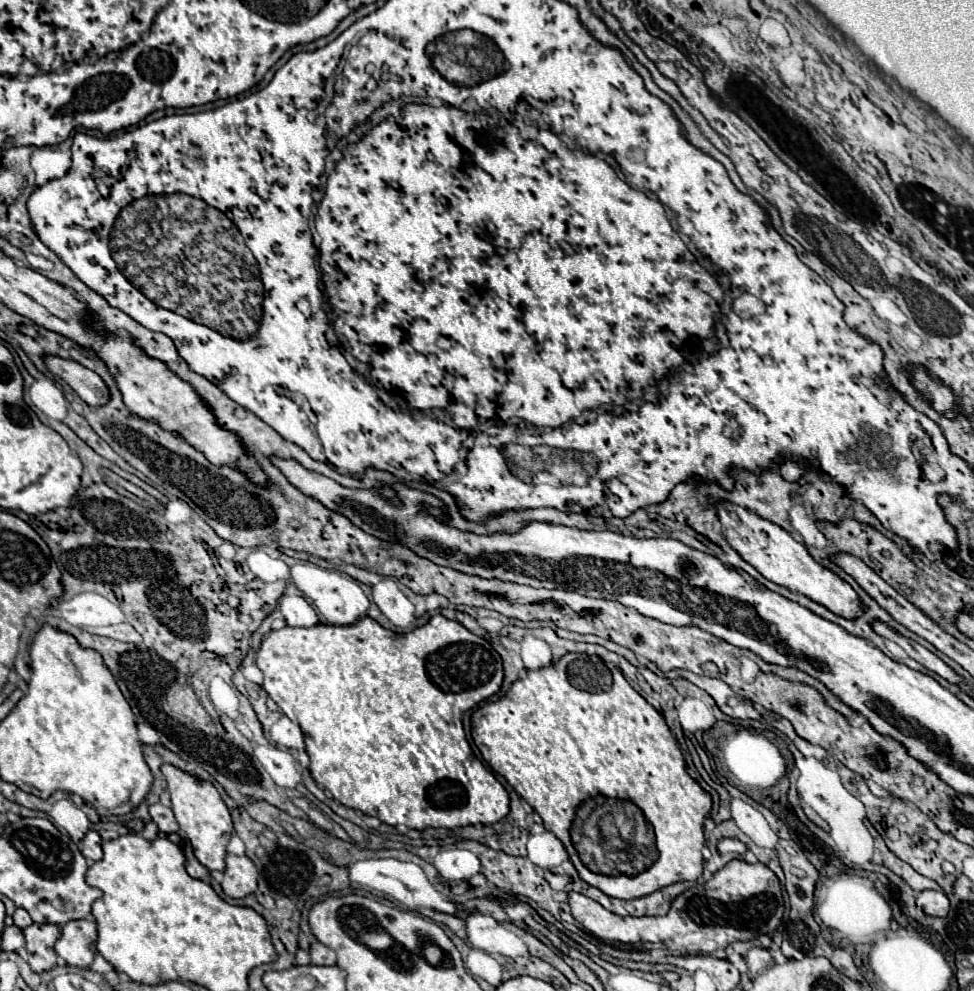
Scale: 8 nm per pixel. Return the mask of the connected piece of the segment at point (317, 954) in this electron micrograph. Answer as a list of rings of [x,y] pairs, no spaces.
[[[315,942],[309,954],[311,954],[311,964],[315,966],[335,966],[335,952],[321,942]]]

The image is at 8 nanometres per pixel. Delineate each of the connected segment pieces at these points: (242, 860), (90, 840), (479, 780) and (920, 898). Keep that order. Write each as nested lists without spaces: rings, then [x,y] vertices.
[[[227,854],[225,878],[221,882],[225,896],[245,898],[257,890],[257,868],[247,856]]]
[[[89,830],[89,832],[85,834],[85,838],[81,840],[81,844],[83,844],[81,852],[83,852],[85,858],[91,858],[91,860],[95,860],[95,862],[103,858],[103,852],[101,852],[101,838],[99,838],[99,834],[97,834],[95,830]]]
[[[441,614],[433,616],[425,626],[415,628],[411,632],[399,634],[393,630],[383,628],[379,622],[375,622],[369,616],[363,616],[359,622],[351,626],[331,626],[331,624],[315,624],[311,628],[291,628],[285,626],[281,630],[273,630],[261,644],[257,652],[257,668],[263,672],[263,688],[267,694],[279,704],[283,714],[301,726],[305,736],[307,754],[311,758],[309,772],[315,778],[317,784],[321,784],[325,790],[333,794],[337,802],[341,802],[347,808],[361,810],[367,816],[377,816],[381,822],[397,826],[405,824],[415,830],[425,828],[461,828],[461,826],[475,826],[475,824],[495,824],[503,820],[509,814],[509,794],[501,786],[501,782],[493,776],[491,770],[487,770],[473,754],[465,730],[463,730],[463,714],[465,710],[471,710],[479,702],[491,698],[495,692],[499,692],[503,682],[503,664],[499,654],[493,650],[493,646],[481,638],[469,632],[465,626],[461,626],[455,620],[449,620]]]
[[[923,890],[917,894],[917,906],[927,914],[927,916],[939,916],[945,918],[949,912],[949,900],[945,892],[935,892],[935,890]]]

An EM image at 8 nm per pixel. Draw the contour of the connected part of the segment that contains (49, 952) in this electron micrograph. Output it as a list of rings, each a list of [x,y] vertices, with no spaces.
[[[31,924],[23,930],[29,952],[29,966],[33,972],[53,970],[57,962],[57,954],[53,950],[55,942],[61,938],[61,930],[53,924]]]

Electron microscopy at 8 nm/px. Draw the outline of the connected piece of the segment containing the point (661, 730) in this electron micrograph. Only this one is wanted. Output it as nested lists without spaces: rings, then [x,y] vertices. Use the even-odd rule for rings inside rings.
[[[565,654],[565,656],[563,656],[559,662],[555,662],[555,664],[549,664],[549,666],[539,668],[539,670],[527,670],[527,676],[525,676],[525,678],[519,676],[519,680],[515,680],[515,682],[511,684],[509,692],[507,692],[501,700],[497,700],[497,702],[487,702],[487,704],[479,706],[479,708],[473,712],[471,718],[473,718],[471,736],[473,736],[475,746],[477,746],[479,752],[481,752],[483,760],[491,766],[493,772],[501,774],[501,776],[513,786],[513,790],[515,790],[523,800],[527,800],[527,804],[543,818],[545,828],[547,828],[549,832],[553,832],[553,834],[563,842],[563,846],[565,846],[565,850],[567,850],[567,854],[569,854],[569,858],[571,858],[571,862],[573,862],[573,866],[575,866],[575,870],[577,870],[577,874],[581,876],[583,882],[587,882],[589,886],[599,888],[599,890],[601,890],[603,894],[607,894],[607,896],[621,898],[621,900],[633,900],[633,898],[647,896],[647,894],[651,894],[651,892],[655,892],[655,890],[661,890],[661,888],[665,888],[665,886],[669,886],[669,884],[675,884],[675,882],[681,882],[681,880],[697,880],[697,878],[701,876],[701,872],[703,872],[703,856],[701,856],[701,850],[703,850],[703,844],[705,844],[703,820],[707,818],[707,814],[709,814],[709,810],[711,810],[711,796],[687,774],[687,770],[685,770],[685,766],[683,766],[683,764],[685,764],[685,762],[683,762],[683,754],[681,754],[681,750],[679,750],[679,746],[677,746],[677,740],[673,738],[669,726],[665,724],[663,716],[661,716],[661,714],[659,714],[659,712],[657,712],[657,710],[655,710],[655,708],[653,708],[653,706],[651,706],[651,704],[623,678],[623,674],[621,674],[619,668],[615,668],[615,666],[613,666],[613,668],[607,668],[607,666],[603,664],[603,660],[597,658],[597,656],[591,658],[591,656],[587,656],[587,654]],[[597,794],[611,796],[611,798],[625,798],[625,800],[635,802],[635,804],[645,812],[647,820],[653,824],[655,836],[657,836],[659,860],[657,860],[649,870],[645,870],[643,874],[633,876],[633,878],[629,878],[629,876],[611,878],[611,876],[603,876],[603,874],[593,874],[593,872],[589,872],[589,870],[583,866],[583,862],[579,860],[579,856],[577,856],[577,852],[575,852],[575,848],[573,848],[573,844],[571,844],[571,838],[569,838],[569,828],[571,828],[571,822],[573,822],[573,816],[575,816],[577,806],[579,806],[583,800],[587,800],[587,798],[591,798],[591,796],[597,796]]]

